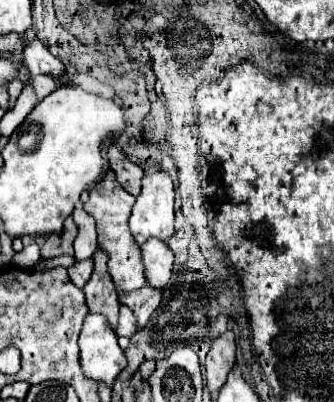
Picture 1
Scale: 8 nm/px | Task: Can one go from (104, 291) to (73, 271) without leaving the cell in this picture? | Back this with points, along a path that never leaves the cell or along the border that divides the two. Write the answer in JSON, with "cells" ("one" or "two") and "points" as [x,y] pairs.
{"cells":"two","points":[[82,289],[87,284],[87,281],[91,279],[91,275],[93,275],[93,269],[95,269],[95,262],[93,261],[93,258]]}

